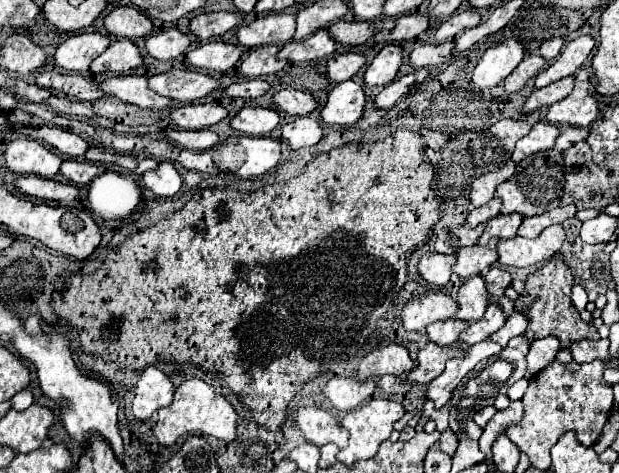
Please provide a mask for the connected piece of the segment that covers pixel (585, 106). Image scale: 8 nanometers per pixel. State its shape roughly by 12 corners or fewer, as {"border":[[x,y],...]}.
{"border":[[586,69],[574,91],[554,103],[552,125],[590,127],[600,109]]}

